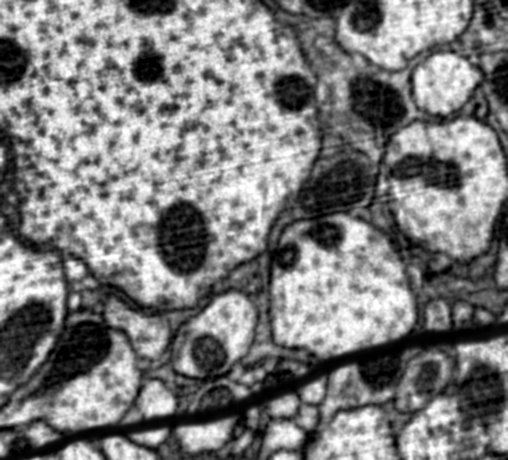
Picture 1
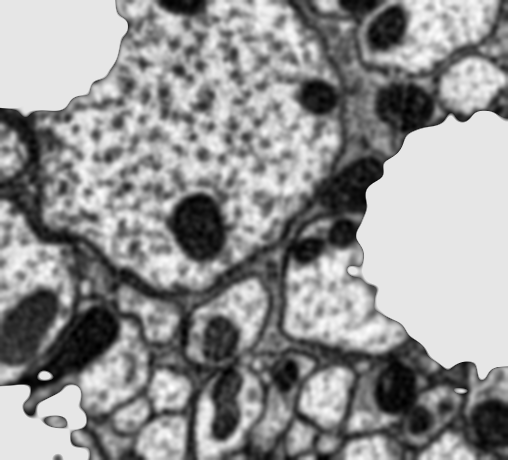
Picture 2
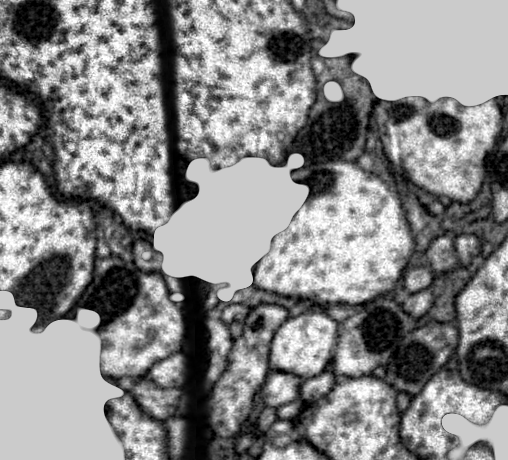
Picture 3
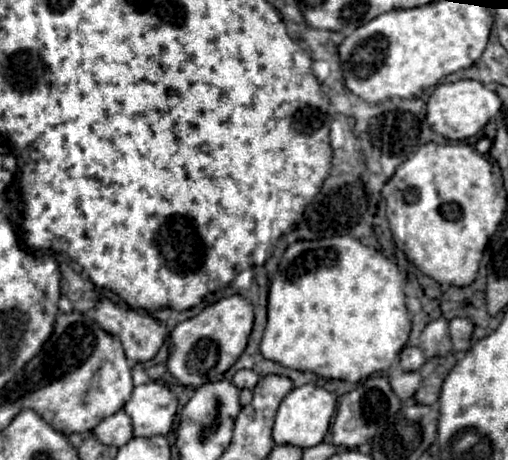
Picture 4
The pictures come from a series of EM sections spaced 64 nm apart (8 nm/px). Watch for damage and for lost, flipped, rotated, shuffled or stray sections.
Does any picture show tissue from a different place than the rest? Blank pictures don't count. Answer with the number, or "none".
none

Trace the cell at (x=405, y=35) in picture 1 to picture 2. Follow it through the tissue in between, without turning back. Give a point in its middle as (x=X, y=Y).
(x=415, y=32)

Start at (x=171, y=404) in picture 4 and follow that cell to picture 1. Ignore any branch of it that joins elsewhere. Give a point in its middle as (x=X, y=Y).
(x=157, y=404)

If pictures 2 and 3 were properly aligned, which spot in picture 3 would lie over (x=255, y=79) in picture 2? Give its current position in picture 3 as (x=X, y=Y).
(x=212, y=31)

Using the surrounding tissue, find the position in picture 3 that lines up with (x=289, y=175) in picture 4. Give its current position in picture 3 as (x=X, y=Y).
(x=277, y=106)

